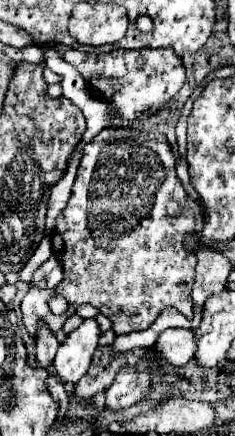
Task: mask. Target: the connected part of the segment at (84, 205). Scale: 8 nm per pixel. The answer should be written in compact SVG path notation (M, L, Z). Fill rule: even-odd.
M103 129L91 143L85 145L69 203L59 213L51 235L53 251L63 265L65 279L53 291L37 291L37 287L29 289L21 301L23 325L31 335L35 335L37 319L43 319L49 329L57 333L63 321L83 303L89 303L107 315L113 321L111 329L115 335L151 327L165 307L175 307L187 319L193 319L191 287L197 257L183 249L183 235L201 229L201 225L203 213L197 201L187 195L175 173L175 155L165 135L157 131L151 131L149 135L135 135L135 129ZM53 295L67 299L69 309L65 313L55 315L49 309L49 299Z

